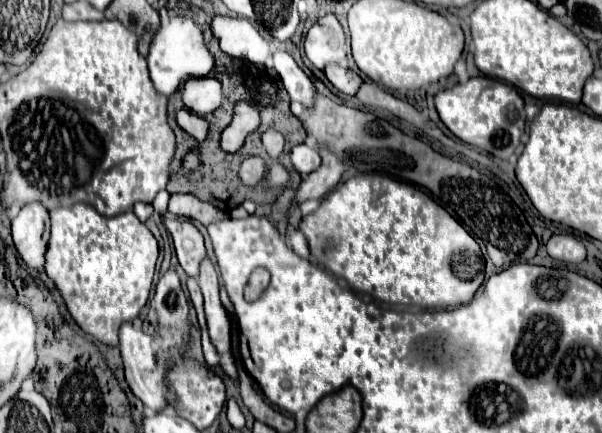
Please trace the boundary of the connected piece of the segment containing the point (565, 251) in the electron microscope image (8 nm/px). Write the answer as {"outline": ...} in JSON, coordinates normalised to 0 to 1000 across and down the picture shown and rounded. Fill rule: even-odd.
{"outline":[[[920,543],[907,561],[910,589],[937,607],[967,607],[973,598],[973,570],[950,543]]]}

